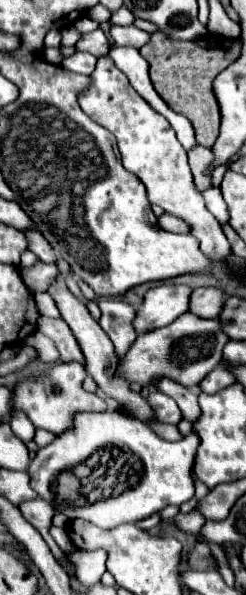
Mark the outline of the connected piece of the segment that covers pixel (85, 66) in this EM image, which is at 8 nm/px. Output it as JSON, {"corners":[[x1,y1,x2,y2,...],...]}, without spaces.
{"corners":[[76,52,70,58,64,58,62,66,72,72,78,72,78,74,92,74,92,70,96,66,96,56,88,54,88,52]]}

